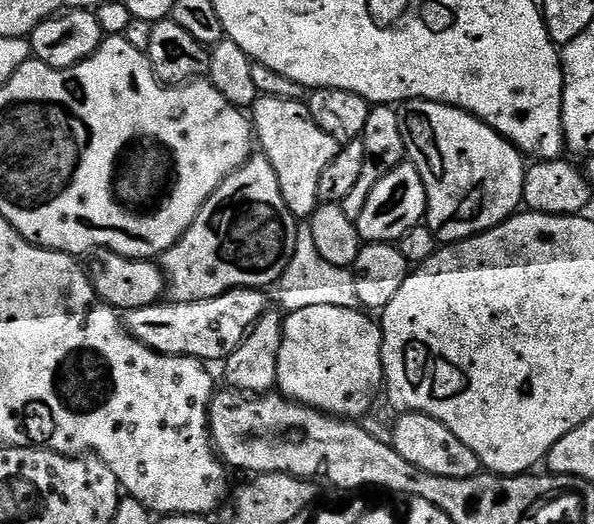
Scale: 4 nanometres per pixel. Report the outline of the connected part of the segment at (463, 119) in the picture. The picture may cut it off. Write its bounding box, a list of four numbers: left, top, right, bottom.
[396,101,527,243]

